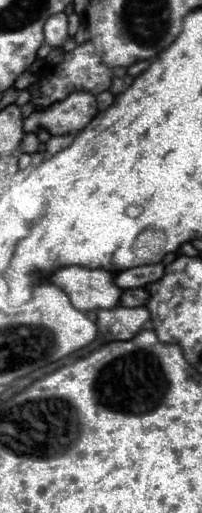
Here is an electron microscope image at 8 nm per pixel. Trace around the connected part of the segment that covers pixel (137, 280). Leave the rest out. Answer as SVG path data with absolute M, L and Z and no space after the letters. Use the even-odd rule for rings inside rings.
M164 264L138 266L138 268L130 268L130 270L124 270L124 272L116 274L116 284L122 290L140 288L140 286L148 286L148 284L158 282L162 276L164 276Z

